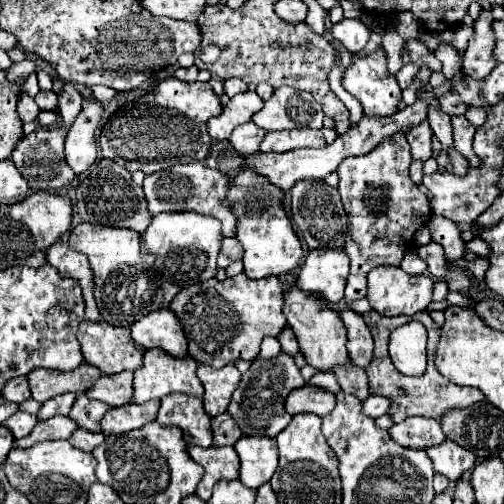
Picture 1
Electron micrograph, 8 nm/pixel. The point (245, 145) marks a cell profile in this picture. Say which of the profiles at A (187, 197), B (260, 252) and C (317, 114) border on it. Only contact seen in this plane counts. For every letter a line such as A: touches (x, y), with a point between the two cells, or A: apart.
A: apart
B: touches (235, 149)
C: touches (258, 126)

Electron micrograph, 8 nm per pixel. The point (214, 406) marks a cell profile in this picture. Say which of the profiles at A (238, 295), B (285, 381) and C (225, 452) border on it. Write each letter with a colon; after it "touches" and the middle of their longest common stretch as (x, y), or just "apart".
A: touches (215, 367)
B: touches (233, 391)
C: apart

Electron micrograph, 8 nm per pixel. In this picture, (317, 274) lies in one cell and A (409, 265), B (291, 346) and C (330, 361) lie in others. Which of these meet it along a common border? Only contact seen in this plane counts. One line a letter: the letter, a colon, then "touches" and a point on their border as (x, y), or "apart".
A: apart
B: apart
C: touches (312, 294)

